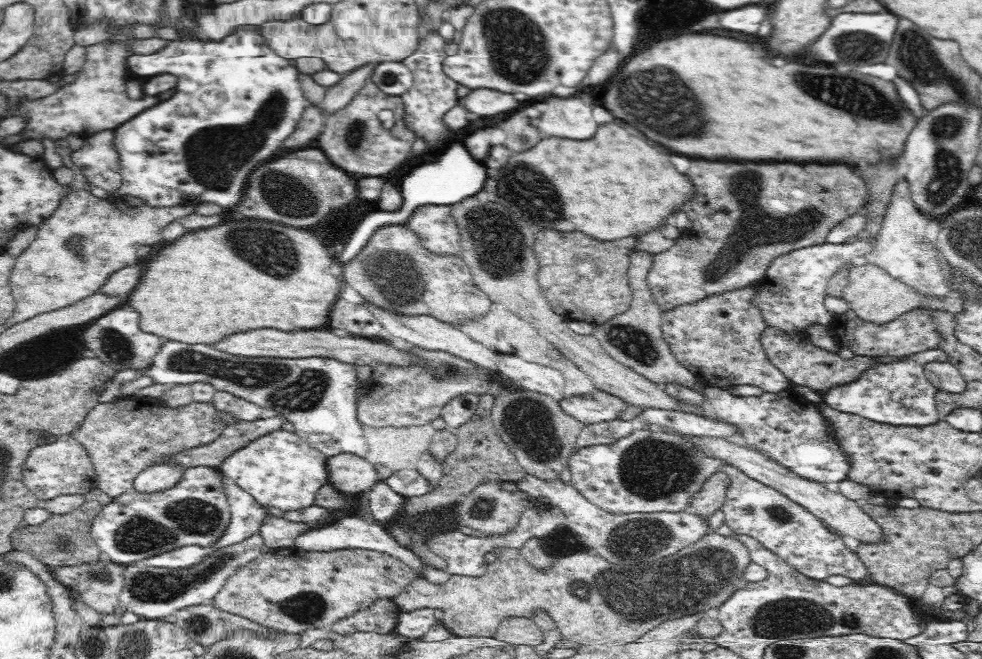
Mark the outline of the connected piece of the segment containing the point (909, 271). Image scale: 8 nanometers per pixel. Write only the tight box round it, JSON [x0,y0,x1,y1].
[868,179,954,296]

